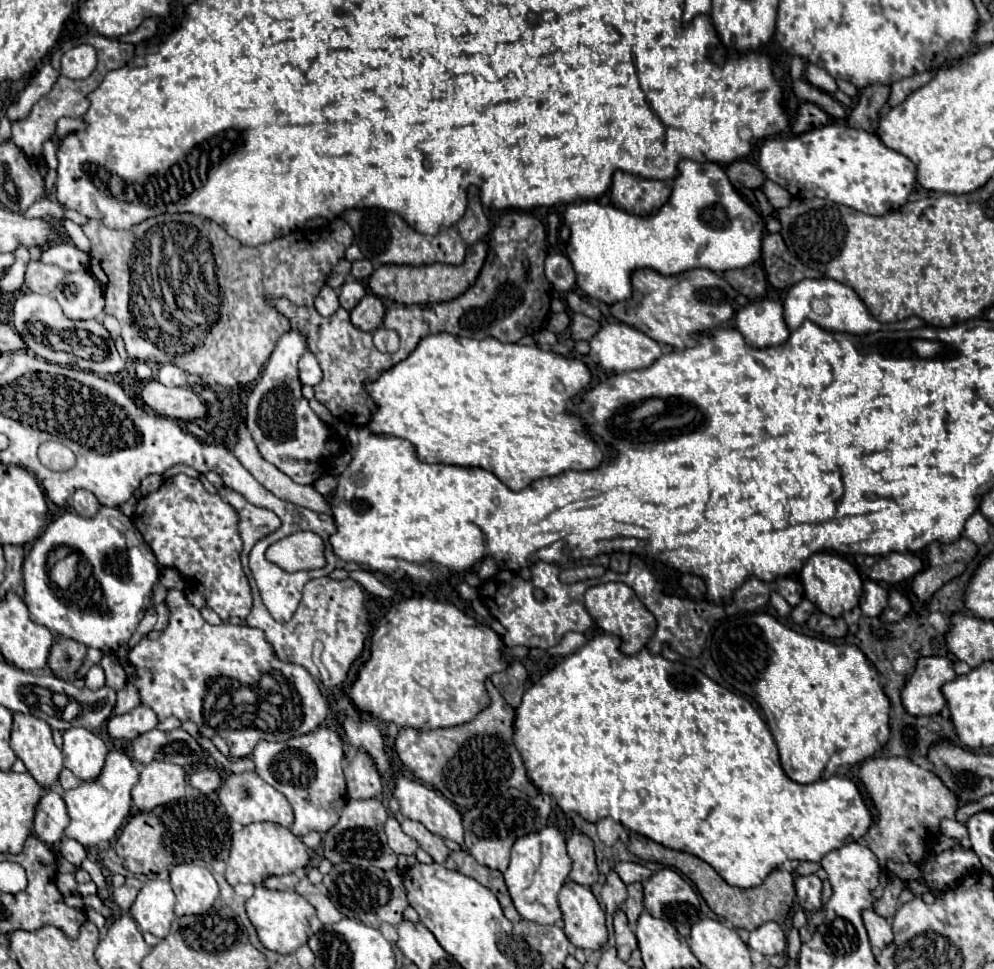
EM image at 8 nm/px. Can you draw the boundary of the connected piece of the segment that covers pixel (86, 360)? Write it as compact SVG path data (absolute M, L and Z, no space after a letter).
M18 292L12 302L12 324L16 332L26 340L28 348L48 362L60 366L76 366L80 370L90 370L100 376L118 374L124 370L124 360L120 358L114 340L110 332L102 326L102 322L66 318L54 296Z

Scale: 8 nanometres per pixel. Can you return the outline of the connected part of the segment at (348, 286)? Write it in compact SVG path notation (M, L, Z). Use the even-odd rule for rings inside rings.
M350 278L350 280L344 282L344 286L340 288L340 294L338 294L340 306L346 308L346 310L352 310L352 308L362 300L364 294L366 294L364 286L362 286L358 280L352 280L352 278Z

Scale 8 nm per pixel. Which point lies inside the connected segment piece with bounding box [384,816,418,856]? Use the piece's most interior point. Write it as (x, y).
(401, 844)

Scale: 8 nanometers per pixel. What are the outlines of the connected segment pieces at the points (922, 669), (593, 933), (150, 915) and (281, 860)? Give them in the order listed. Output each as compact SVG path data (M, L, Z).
M928 656L916 662L916 670L902 690L902 704L912 716L938 714L946 706L942 686L956 678L950 658Z
M572 880L558 892L566 938L582 950L600 950L608 942L604 912L596 896Z
M150 880L140 890L136 902L130 908L130 914L142 932L164 938L174 920L174 904L176 898L170 884L162 880Z
M254 822L244 826L240 832L232 836L232 848L230 858L226 862L226 880L228 884L260 884L266 876L280 876L290 874L298 868L304 868L308 864L308 848L302 844L298 836L294 836L288 828L274 824L274 822Z

